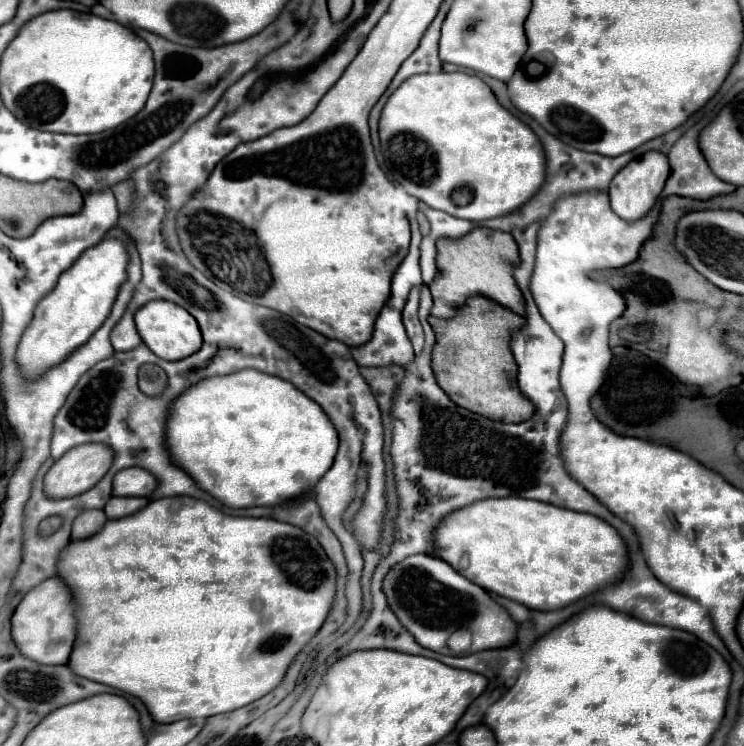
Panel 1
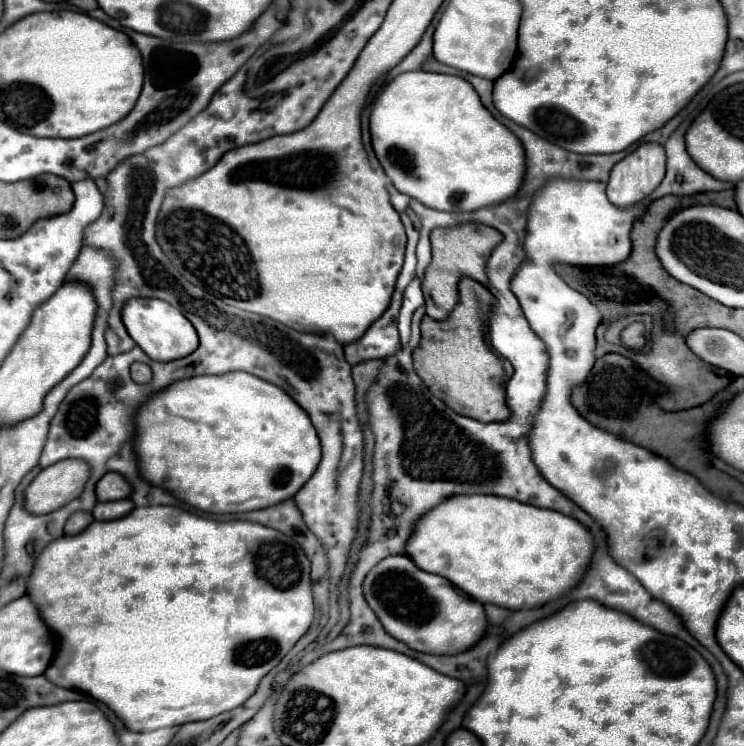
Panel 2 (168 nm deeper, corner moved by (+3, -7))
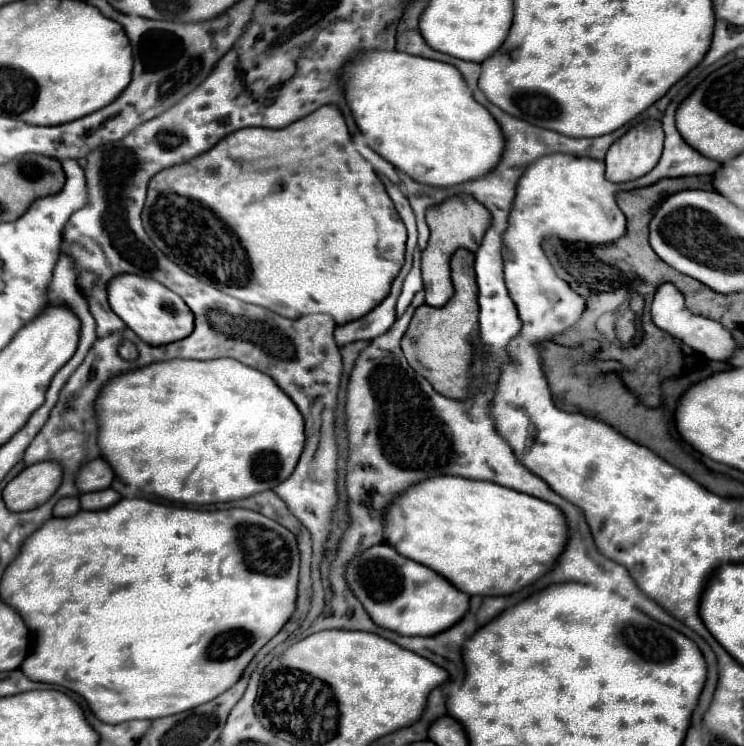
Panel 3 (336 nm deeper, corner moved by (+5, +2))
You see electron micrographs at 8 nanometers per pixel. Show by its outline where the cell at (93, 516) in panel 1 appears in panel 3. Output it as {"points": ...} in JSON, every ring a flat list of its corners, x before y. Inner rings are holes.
{"points":[[66,497,58,501,54,507,54,517,72,517,74,513,80,511,80,499,78,497]]}

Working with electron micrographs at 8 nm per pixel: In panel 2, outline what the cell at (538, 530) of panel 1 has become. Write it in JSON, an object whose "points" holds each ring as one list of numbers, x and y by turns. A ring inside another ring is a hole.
{"points":[[456,496,446,498,416,522,412,538,408,538,406,554,432,574,448,578,456,588,464,590,470,598,476,598,482,604,496,604,508,610,522,610,546,604,572,586,584,576,590,558,594,552,590,532,570,516,560,512,534,508,516,500,500,496]]}

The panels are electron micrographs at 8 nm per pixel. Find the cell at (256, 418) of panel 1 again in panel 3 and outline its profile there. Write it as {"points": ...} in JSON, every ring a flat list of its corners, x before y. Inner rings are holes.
{"points":[[172,359,160,361,146,369,134,369,116,377,106,389,102,389,102,397,98,397,98,445,102,449,104,461,110,461,116,477,120,477,126,485,134,485,138,489,152,489,156,495,178,501,178,503,222,503,222,501,236,501,244,499,280,485,286,481,298,465,298,459,304,451,304,417,294,405,294,401,274,383,274,379,262,371,256,371,236,359,212,359,212,361,190,361,190,359]]}

